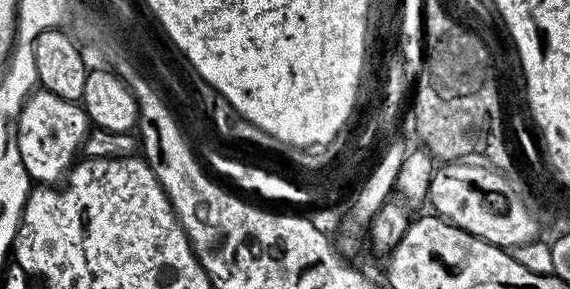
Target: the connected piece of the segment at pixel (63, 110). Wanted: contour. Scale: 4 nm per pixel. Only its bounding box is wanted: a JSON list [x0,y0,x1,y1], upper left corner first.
[17,89,90,186]

